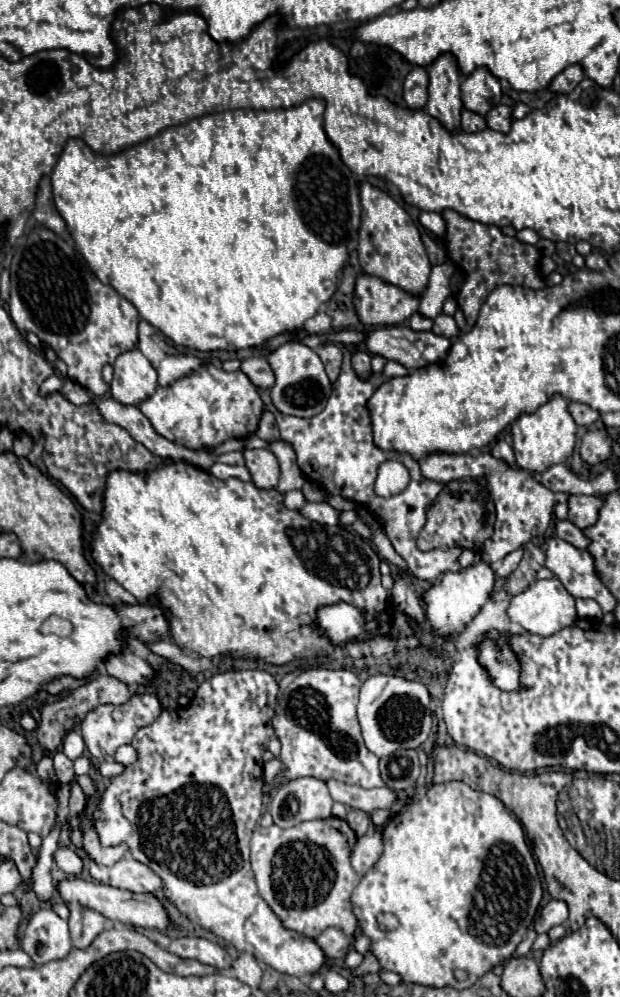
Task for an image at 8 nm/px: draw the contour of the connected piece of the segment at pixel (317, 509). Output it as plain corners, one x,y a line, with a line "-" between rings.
306,503
300,513
304,513
304,517
308,517
320,525
338,525
340,523
340,511
328,503

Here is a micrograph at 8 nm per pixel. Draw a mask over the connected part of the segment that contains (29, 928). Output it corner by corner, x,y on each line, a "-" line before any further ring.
40,909
28,921
20,939
20,949
26,951
36,965
64,959
72,949
68,923
52,909

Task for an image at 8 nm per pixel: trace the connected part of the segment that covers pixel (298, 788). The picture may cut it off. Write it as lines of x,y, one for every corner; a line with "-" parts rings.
298,777
276,791
268,813
278,827
292,827
310,819
328,819
332,815
332,803
324,781

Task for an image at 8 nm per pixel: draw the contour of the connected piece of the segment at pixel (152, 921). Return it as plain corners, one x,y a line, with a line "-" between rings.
84,879
62,881
58,891
60,891
62,901
66,901
66,903
78,901
82,905
88,905
90,909
102,913
106,919
112,919
112,921
120,921
120,923
128,923
128,925
144,927
144,929
158,929
158,931
164,931
170,925
168,911
162,907
160,899
156,899
152,893
140,893
138,895
138,893
132,893
132,891
102,885
102,883
88,883

